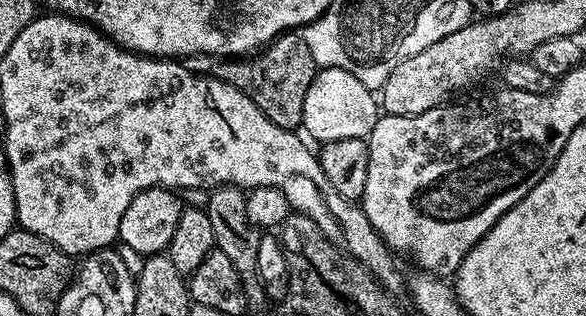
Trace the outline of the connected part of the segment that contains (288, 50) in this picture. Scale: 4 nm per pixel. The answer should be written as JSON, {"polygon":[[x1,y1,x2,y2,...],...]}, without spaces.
{"polygon":[[302,33,281,34,250,56,194,54,182,59,182,63,189,72,216,78,237,88,237,92,245,92,245,96,249,96,249,100,253,100,253,104,257,104,273,124,293,131,302,127,305,96,317,73,313,52,309,52,309,44,305,44]]}

